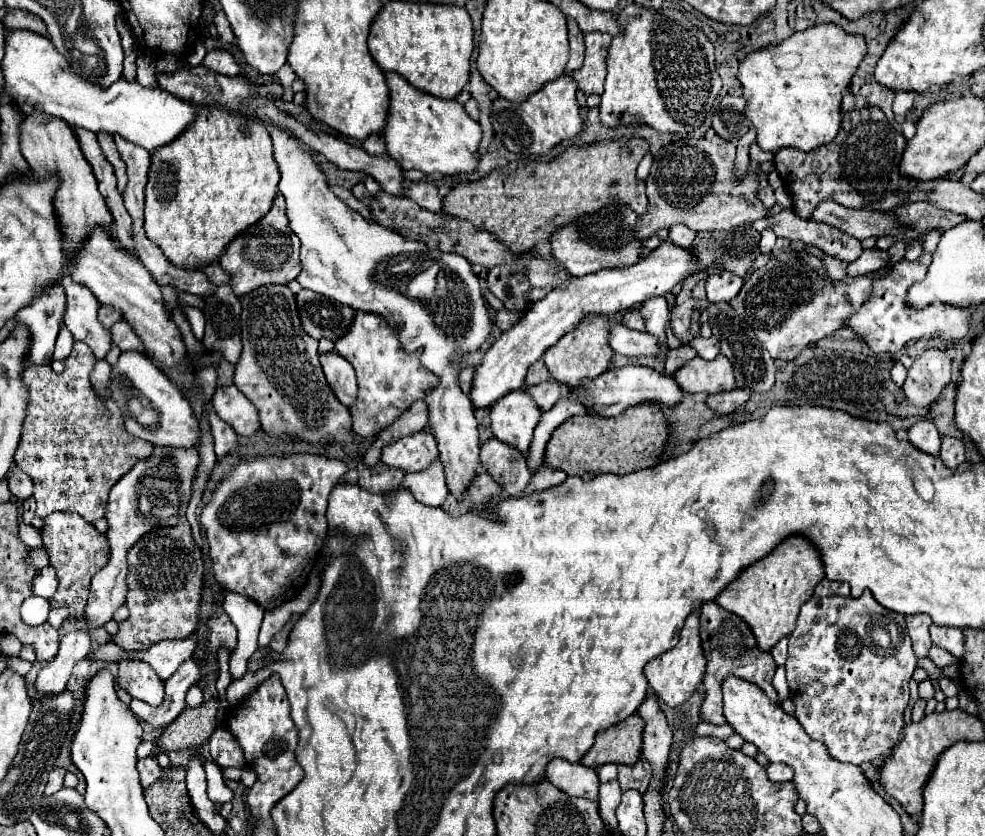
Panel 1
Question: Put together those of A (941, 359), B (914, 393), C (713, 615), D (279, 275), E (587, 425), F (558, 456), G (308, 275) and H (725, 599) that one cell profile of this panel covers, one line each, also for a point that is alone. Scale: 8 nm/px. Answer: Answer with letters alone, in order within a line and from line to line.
A B
C
D
E F
G
H

